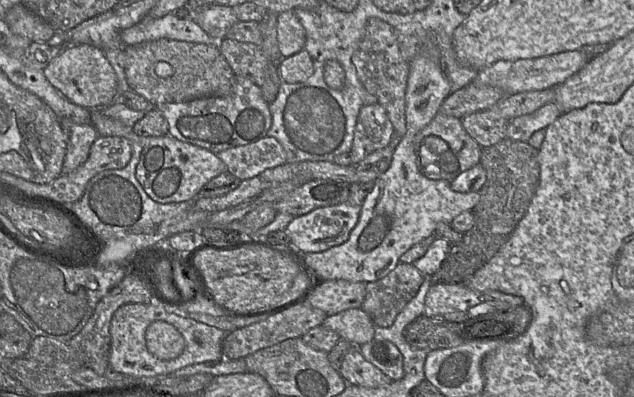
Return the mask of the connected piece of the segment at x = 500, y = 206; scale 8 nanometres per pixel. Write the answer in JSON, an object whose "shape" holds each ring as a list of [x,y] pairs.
{"shape":[[[508,138],[485,147],[480,163],[486,171],[486,182],[480,199],[472,210],[473,226],[463,233],[461,241],[450,245],[450,251],[437,270],[437,283],[457,284],[465,282],[478,269],[493,258],[509,239],[519,221],[525,215],[540,180],[539,150],[527,141]]]}

